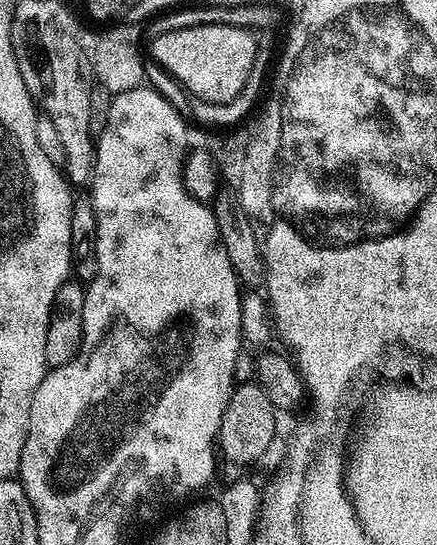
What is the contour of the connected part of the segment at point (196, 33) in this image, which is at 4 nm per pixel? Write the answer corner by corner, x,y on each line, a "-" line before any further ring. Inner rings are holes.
203,25
169,31
149,41
149,57
156,61
175,81
180,81
191,97
199,97
209,103
229,103
252,80
251,68
255,65
255,37
250,28
229,25

